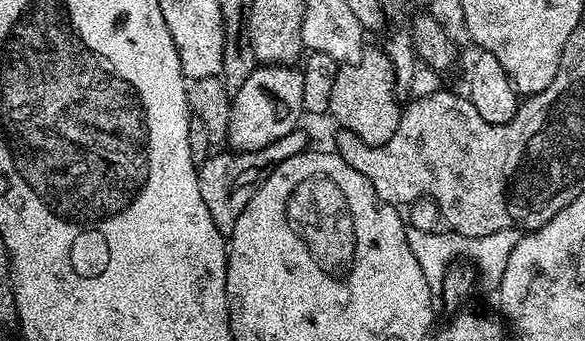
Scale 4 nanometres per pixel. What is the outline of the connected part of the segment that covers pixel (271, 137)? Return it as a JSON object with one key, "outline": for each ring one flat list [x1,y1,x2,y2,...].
{"outline":[[258,65,243,80,243,88,235,91,232,100,228,145,233,145,230,147,234,151,267,148,267,144,275,144,287,132,298,129,297,121,303,118,303,76,293,66]]}

